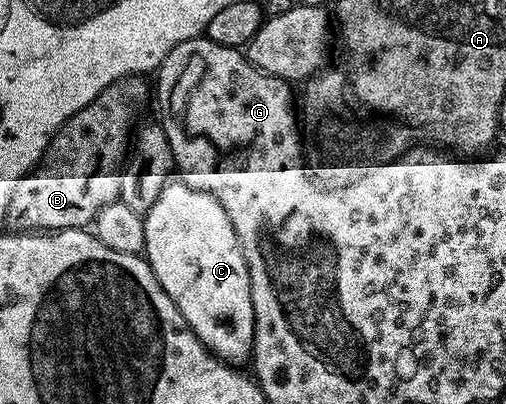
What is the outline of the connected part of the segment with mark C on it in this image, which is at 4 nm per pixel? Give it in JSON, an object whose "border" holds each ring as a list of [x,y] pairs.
{"border":[[[168,183],[143,217],[143,226],[145,259],[197,339],[232,367],[243,367],[246,361],[248,364],[255,351],[249,271],[233,223],[229,223],[221,203],[199,189]]]}

